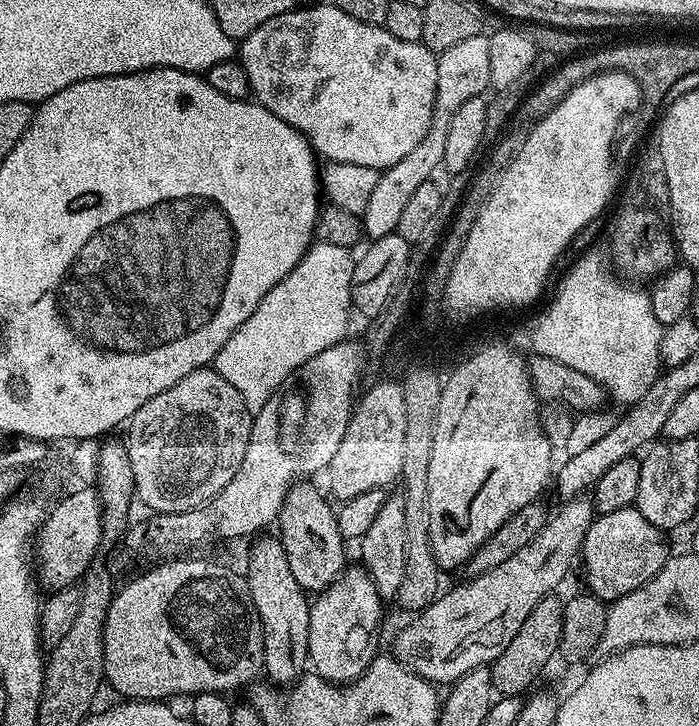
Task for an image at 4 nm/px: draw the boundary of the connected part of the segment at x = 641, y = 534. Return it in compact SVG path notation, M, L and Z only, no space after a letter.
M634 506L614 510L614 514L597 515L580 548L584 572L588 575L587 591L600 601L611 602L650 582L670 555L664 536L662 529L654 526L654 522L646 522Z

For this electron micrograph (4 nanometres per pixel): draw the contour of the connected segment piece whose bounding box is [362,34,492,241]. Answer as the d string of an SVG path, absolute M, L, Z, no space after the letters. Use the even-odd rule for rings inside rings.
M481 34L474 38L466 38L466 42L458 42L450 46L450 50L439 53L436 65L438 66L438 86L436 87L435 111L439 119L441 116L441 121L444 122L432 123L422 138L422 142L418 142L418 146L414 146L414 150L410 150L406 158L394 162L389 168L381 171L378 184L370 193L370 200L362 215L362 232L369 241L390 236L396 232L398 218L402 218L402 210L410 203L414 190L418 190L422 182L433 179L437 175L436 167L439 169L443 165L446 154L446 134L450 134L447 121L451 120L459 110L462 102L470 102L470 98L484 96L489 91L492 79L490 78L488 36Z

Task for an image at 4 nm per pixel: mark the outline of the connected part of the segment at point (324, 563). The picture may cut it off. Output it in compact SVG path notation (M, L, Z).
M312 482L293 484L282 502L278 517L278 539L282 550L286 550L286 562L290 562L290 570L298 581L298 586L302 586L308 594L323 592L338 579L346 567L346 541L338 530L337 509L328 505L329 497L321 492Z

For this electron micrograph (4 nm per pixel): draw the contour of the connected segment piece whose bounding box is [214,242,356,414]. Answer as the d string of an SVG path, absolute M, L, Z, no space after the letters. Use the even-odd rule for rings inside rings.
M323 242L313 243L308 253L258 302L258 310L226 338L226 346L218 350L214 367L238 394L242 394L242 402L246 402L246 410L255 414L266 406L266 402L283 384L289 380L293 374L302 367L307 360L314 358L322 350L334 346L338 341L345 339L349 335L348 319L354 316L352 306L352 275L356 269L356 260L353 253L342 246L330 245Z

